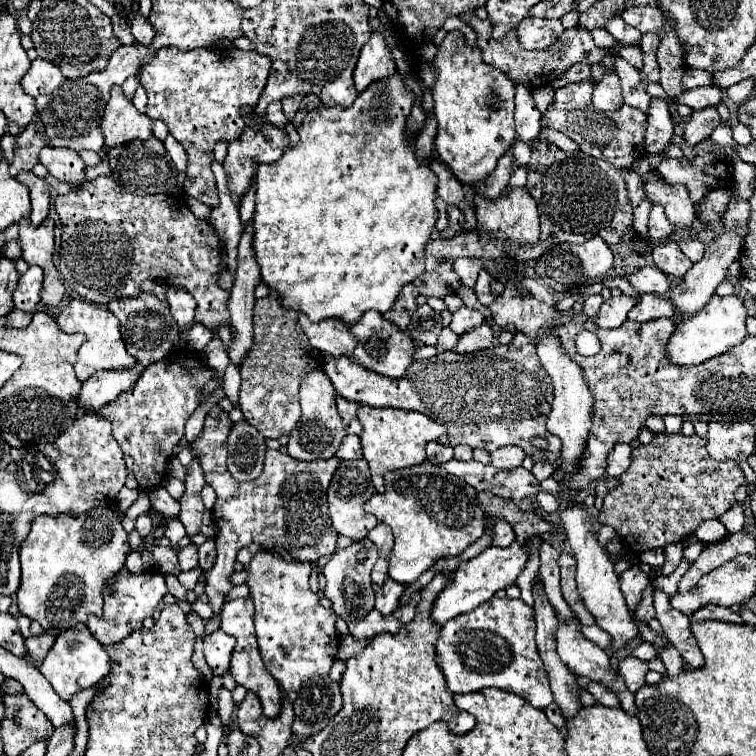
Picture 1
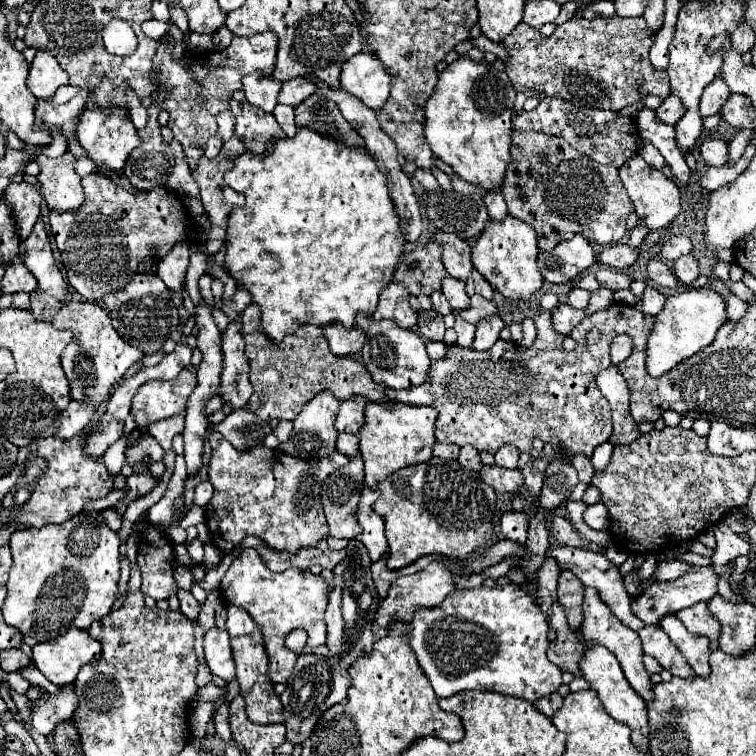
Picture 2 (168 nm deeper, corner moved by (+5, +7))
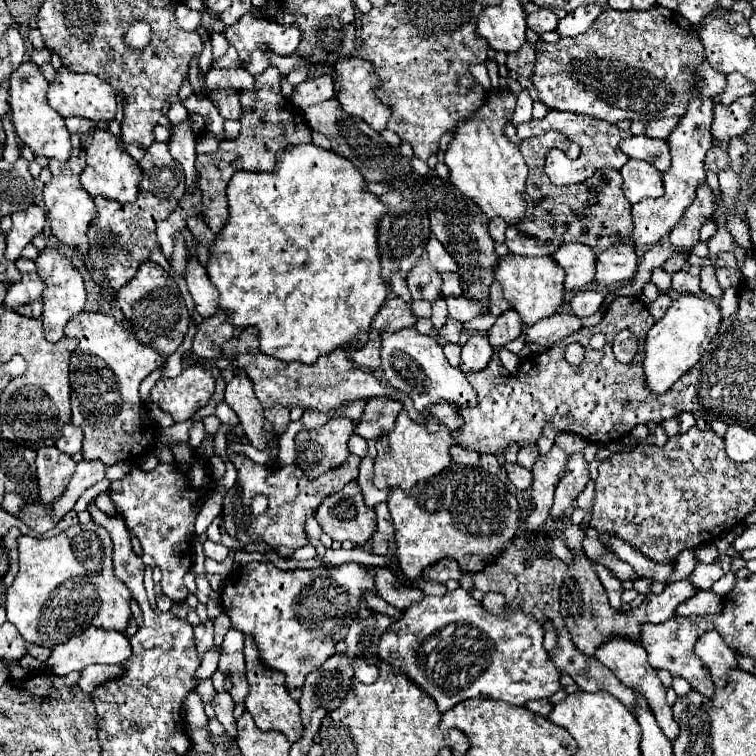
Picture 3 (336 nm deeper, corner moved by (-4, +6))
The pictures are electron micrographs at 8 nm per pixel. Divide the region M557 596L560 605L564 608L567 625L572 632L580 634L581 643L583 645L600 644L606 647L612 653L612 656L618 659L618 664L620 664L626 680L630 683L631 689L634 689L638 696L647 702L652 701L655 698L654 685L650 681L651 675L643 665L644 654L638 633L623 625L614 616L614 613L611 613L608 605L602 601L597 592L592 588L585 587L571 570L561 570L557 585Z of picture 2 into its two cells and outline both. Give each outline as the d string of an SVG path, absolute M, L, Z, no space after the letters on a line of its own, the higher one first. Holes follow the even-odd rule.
M561 570L557 585L557 596L560 605L564 608L567 625L572 632L580 632L583 621L585 586L571 570Z
M585 587L585 596L583 601L583 621L581 623L581 631L579 638L583 645L600 644L614 658L618 659L618 664L622 668L626 680L630 683L631 689L634 689L638 696L645 699L647 702L655 698L653 693L654 685L650 681L650 674L646 671L643 665L643 651L641 641L639 641L638 633L627 628L623 623L611 613L608 605L602 601L602 598L597 595L597 592L592 588Z

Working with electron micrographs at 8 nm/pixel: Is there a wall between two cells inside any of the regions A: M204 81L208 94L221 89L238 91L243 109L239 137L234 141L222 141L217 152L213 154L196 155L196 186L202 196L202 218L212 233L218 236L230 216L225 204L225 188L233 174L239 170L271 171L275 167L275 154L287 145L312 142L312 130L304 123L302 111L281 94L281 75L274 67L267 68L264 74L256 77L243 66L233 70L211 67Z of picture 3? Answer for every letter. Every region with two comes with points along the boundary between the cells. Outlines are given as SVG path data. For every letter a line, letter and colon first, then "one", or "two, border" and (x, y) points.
A: two, border (255, 77), (252, 90), (242, 89), (239, 92)

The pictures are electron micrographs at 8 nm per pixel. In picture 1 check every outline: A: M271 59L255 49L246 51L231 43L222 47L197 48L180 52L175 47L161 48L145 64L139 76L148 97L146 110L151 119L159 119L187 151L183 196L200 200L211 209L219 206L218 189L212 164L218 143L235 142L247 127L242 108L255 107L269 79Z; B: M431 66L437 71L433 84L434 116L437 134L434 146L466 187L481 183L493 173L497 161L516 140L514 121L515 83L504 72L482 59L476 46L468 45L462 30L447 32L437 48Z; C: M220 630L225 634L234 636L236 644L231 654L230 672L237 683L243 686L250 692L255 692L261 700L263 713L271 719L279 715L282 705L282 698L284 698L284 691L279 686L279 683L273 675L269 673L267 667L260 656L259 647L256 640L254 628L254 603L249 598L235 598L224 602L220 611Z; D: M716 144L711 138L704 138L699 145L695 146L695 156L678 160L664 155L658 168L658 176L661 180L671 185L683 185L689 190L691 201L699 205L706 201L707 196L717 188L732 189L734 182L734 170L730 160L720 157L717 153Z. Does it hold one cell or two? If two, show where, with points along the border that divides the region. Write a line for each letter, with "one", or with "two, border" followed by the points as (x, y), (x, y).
A: one
B: one
C: one
D: one

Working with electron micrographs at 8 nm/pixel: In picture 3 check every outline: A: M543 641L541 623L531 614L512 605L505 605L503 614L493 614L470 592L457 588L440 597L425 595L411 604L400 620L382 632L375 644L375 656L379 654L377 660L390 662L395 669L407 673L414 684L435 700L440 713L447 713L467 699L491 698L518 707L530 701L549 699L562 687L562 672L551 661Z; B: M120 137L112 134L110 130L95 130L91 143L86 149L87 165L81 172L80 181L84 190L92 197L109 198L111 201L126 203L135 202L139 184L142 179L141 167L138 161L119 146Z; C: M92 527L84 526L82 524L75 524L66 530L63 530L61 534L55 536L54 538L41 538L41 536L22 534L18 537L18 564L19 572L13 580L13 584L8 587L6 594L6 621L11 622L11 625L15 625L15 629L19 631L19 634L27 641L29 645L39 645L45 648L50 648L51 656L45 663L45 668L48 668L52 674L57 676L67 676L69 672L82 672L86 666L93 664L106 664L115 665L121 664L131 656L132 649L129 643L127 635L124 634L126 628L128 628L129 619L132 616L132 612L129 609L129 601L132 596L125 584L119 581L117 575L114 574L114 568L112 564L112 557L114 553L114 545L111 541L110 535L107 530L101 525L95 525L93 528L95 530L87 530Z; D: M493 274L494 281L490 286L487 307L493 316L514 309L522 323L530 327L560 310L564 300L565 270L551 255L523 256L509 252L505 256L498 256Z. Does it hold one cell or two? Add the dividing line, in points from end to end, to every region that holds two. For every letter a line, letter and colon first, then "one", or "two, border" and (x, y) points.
A: one
B: one
C: two, border (123, 632), (89, 625), (80, 634), (73, 635), (52, 649)
D: two, border (494, 280), (499, 283), (504, 298), (512, 308)

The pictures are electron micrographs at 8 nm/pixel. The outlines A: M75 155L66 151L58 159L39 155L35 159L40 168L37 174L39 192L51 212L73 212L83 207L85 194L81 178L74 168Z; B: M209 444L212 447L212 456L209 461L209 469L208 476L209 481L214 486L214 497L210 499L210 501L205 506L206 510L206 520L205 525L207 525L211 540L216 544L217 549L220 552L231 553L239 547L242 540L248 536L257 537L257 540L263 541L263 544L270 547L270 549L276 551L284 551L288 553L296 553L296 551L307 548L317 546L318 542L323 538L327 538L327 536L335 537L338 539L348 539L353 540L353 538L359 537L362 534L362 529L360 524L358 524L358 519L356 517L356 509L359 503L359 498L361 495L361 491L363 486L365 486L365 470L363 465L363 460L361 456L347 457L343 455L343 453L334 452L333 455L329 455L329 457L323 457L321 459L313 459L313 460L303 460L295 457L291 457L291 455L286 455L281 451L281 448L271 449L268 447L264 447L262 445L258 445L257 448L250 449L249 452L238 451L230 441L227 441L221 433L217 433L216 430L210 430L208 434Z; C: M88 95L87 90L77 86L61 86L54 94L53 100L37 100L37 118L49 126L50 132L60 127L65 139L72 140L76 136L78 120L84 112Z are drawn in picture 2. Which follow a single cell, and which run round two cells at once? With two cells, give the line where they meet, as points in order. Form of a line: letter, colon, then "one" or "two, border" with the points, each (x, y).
A: one
B: two, border (351, 457), (348, 463), (334, 470), (321, 484), (320, 503), (325, 516), (327, 535)
C: one

